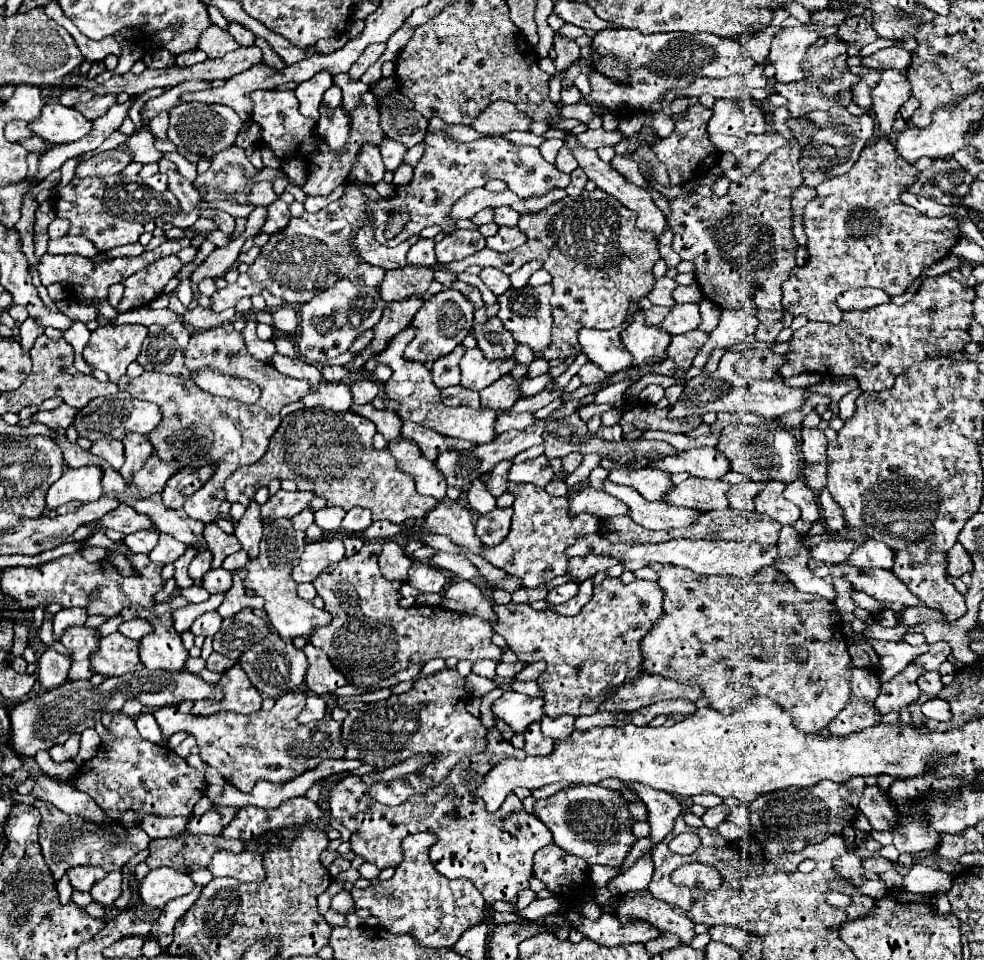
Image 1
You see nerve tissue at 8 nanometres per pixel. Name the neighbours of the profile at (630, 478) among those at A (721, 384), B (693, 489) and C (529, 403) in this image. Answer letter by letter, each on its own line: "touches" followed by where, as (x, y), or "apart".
A: apart
B: touches (668, 492)
C: apart

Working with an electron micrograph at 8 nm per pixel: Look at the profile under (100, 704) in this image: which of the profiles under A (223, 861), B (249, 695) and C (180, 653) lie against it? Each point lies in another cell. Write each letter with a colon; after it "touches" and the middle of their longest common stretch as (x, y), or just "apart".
A: apart
B: touches (212, 698)
C: touches (163, 671)

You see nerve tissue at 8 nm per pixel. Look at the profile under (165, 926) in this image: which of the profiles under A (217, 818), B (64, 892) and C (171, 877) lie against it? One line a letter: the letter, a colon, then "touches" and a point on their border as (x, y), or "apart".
A: apart
B: apart
C: touches (178, 897)

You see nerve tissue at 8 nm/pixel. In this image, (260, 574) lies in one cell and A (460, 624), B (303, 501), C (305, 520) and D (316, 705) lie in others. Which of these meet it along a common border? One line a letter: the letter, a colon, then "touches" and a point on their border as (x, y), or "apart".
A: touches (323, 626)
B: touches (277, 519)
C: touches (295, 528)
D: apart

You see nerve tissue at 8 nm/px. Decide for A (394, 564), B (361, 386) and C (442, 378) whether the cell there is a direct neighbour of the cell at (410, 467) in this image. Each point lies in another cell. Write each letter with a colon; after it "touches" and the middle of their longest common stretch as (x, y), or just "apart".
A: apart
B: apart
C: apart

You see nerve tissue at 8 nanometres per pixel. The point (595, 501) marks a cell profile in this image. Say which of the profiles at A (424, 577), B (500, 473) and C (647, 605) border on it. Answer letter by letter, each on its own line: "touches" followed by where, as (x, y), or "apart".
A: apart
B: apart
C: apart

